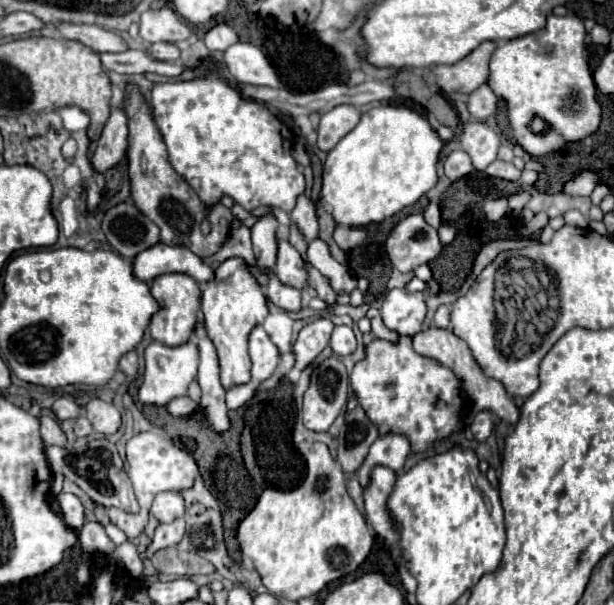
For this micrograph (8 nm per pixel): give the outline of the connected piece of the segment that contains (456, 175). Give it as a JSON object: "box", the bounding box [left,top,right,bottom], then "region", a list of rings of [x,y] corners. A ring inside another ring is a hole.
{"box":[443,149,473,181],"region":[[[455,149],[449,153],[449,157],[445,159],[443,163],[445,167],[445,175],[451,179],[451,181],[457,181],[457,179],[463,179],[465,175],[469,175],[473,169],[473,163],[469,159],[469,155],[461,149]]]}

